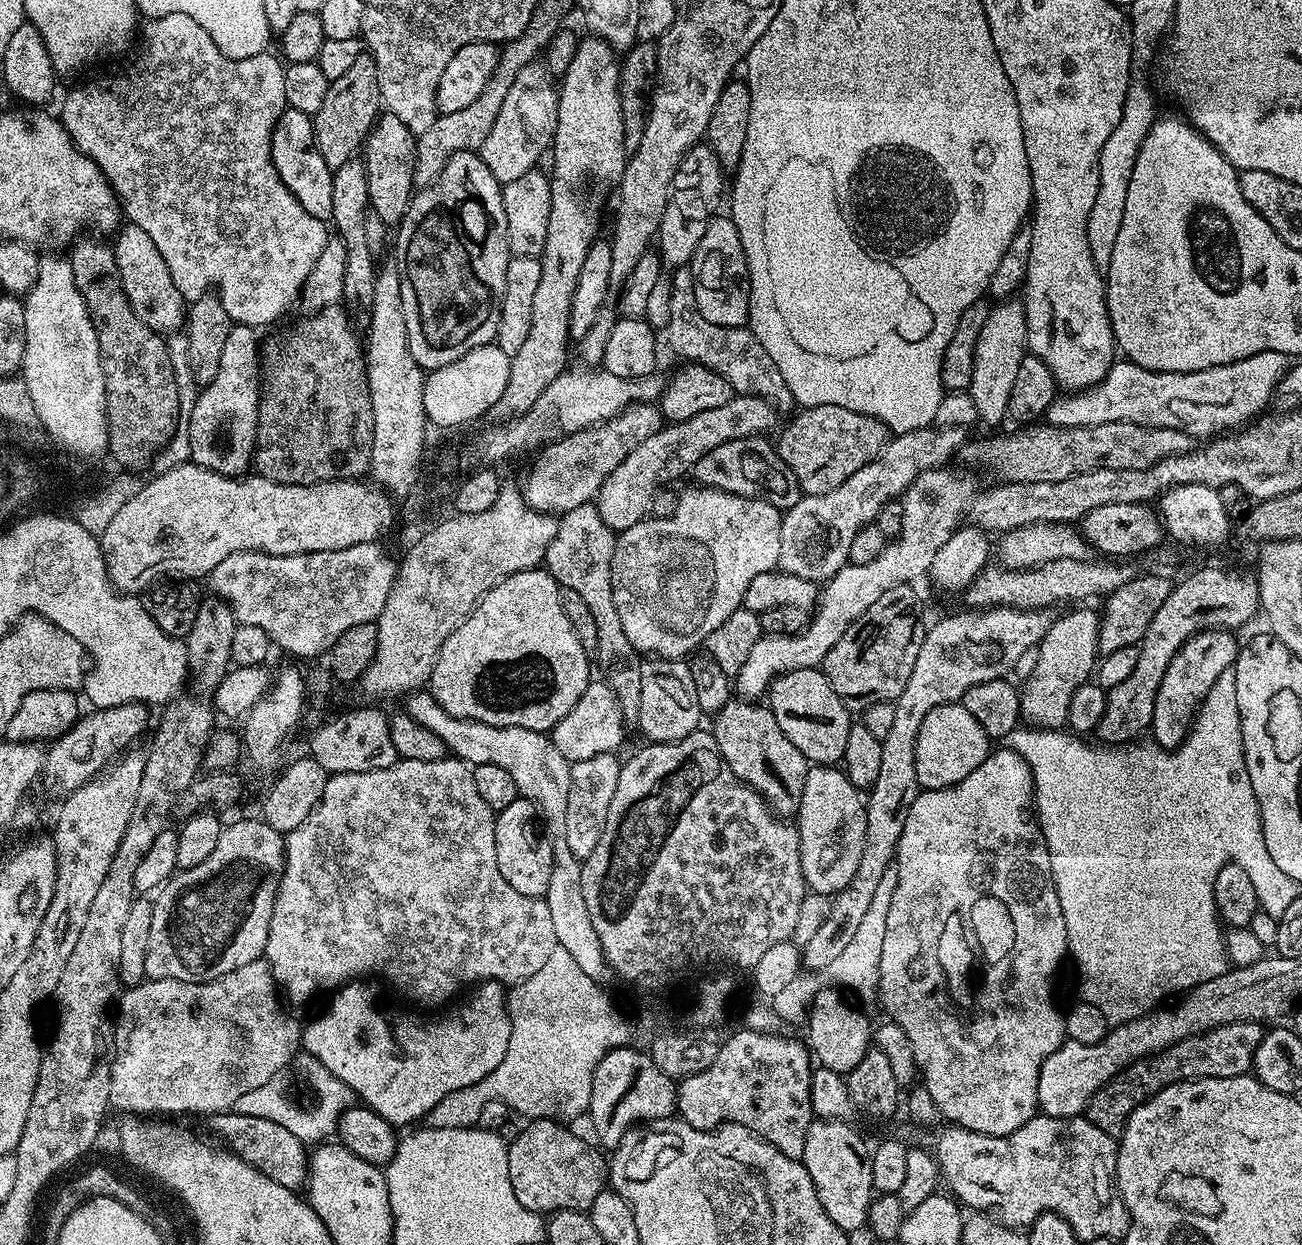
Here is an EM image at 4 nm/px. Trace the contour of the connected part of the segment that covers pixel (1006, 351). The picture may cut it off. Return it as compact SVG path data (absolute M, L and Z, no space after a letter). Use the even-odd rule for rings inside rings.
M1009 298L993 303L974 346L974 370L970 374L970 386L966 390L974 402L974 410L981 425L1000 424L1006 420L1010 393L1018 374L1018 365L1026 355L1027 342L1023 299Z

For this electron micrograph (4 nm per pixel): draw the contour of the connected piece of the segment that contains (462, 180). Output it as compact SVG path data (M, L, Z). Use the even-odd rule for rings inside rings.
M475 151L454 154L454 158L450 158L450 162L446 162L446 166L437 180L428 187L419 189L413 195L403 220L395 229L394 240L395 236L394 259L396 269L400 272L402 315L406 317L406 338L410 338L410 354L414 354L414 362L418 362L418 366L425 370L449 366L452 362L458 361L458 358L462 358L464 354L469 354L470 350L493 343L498 334L502 294L506 294L506 266L510 253L506 242L506 209L502 207L502 186L496 181L494 174L490 174L486 162L482 162L482 158Z

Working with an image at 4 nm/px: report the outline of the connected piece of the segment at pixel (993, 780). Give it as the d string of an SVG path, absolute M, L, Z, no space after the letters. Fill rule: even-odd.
M1000 746L997 750L989 751L987 758L982 762L982 766L978 766L978 770L974 770L974 774L970 774L970 778L962 778L960 784L955 784L949 788L930 788L921 791L919 796L914 798L914 802L910 806L910 814L906 817L906 826L902 830L902 838L896 847L896 858L894 861L894 871L896 873L896 885L894 886L894 894L890 898L890 911L886 914L886 938L882 942L882 962L880 963L880 987L878 989L879 1003L884 1003L884 1008L889 1012L891 1023L902 1026L902 1030L906 1030L906 1038L910 1038L910 1050L914 1050L914 1062L916 1063L916 1071L922 1085L930 1092L934 1098L934 1105L937 1106L939 1115L947 1121L949 1125L965 1128L971 1132L978 1134L986 1134L987 1136L1005 1136L1006 1134L1014 1134L1014 1130L1018 1130L1018 1126L1026 1126L1026 1122L1030 1122L1033 1116L1037 1115L1038 1107L1038 1080L1039 1071L1042 1070L1043 1060L1054 1051L1058 1050L1064 1044L1066 1033L1064 1030L1064 1016L1062 1012L1056 1009L1056 1004L1052 1001L1052 979L1056 976L1056 971L1060 968L1064 956L1069 955L1068 935L1066 934L1066 918L1062 918L1062 902L1058 902L1058 890L1054 886L1054 878L1050 870L1050 850L1046 846L1046 838L1040 829L1040 823L1036 821L1036 809L1034 807L1034 797L1032 795L1032 775L1030 774L1030 766L1019 756L1013 748Z

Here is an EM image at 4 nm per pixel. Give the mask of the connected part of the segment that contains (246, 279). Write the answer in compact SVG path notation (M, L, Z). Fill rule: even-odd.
M186 14L157 16L149 19L146 24L148 25L145 26L144 33L142 28L138 36L140 53L129 62L128 68L114 73L113 76L88 80L81 88L70 89L64 105L61 106L60 112L58 111L59 119L72 136L76 147L100 167L122 205L123 215L125 212L131 223L142 226L142 230L150 234L150 239L154 241L158 254L162 254L162 262L166 262L166 270L170 270L170 278L174 278L174 286L178 286L178 294L182 294L184 301L198 300L215 289L232 321L257 330L263 329L263 324L274 323L292 303L296 304L301 299L301 292L307 278L310 277L311 268L315 266L330 237L325 221L302 210L298 198L290 194L290 190L284 185L282 178L278 178L276 167L272 164L272 131L276 119L288 107L285 65L279 55L271 56L271 51L268 50L260 52L254 58L226 58L226 54L222 54L218 46L214 46L210 34L206 34L206 30L202 30L202 26L198 26L198 22L194 22L194 18Z

